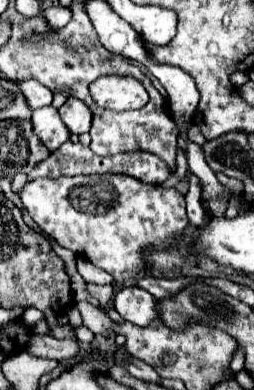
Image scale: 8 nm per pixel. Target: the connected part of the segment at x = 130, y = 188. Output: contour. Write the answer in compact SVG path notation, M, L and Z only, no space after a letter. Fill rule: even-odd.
M78 175L58 179L34 179L20 189L20 201L28 209L34 223L58 241L60 247L84 255L96 267L108 271L116 283L130 283L140 273L144 251L150 245L166 245L174 233L182 233L188 225L184 195L176 189L162 189L146 185L128 175Z

